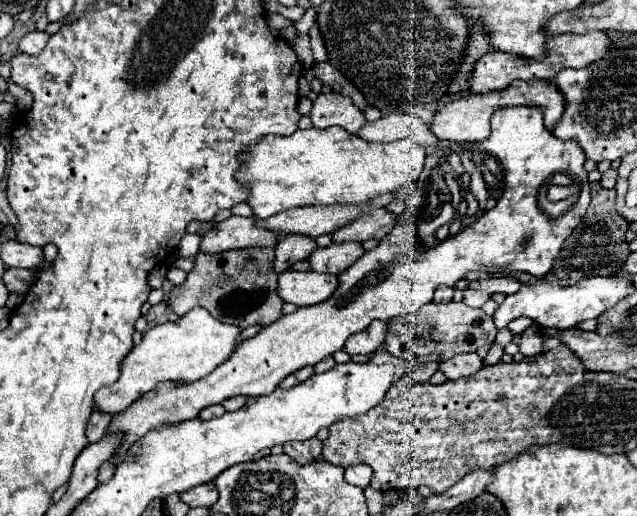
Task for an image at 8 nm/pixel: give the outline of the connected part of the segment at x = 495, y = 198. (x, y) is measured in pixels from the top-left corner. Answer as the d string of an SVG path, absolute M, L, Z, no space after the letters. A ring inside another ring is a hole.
M504 107L496 111L492 115L492 133L486 141L458 143L452 147L452 151L444 155L438 153L434 159L426 157L416 191L406 199L404 215L400 215L394 229L378 243L378 247L366 251L358 261L354 261L354 265L350 265L350 269L346 269L340 275L340 287L328 301L312 307L298 307L294 313L282 315L278 321L264 327L256 337L246 339L234 351L234 357L218 365L210 375L194 383L168 381L154 393L148 393L146 397L130 405L126 411L114 415L112 423L106 429L106 437L122 435L122 441L110 463L116 467L130 453L132 445L138 443L146 433L164 425L178 425L180 421L194 419L204 407L224 403L234 395L260 397L272 393L280 385L280 381L286 379L290 373L306 365L316 365L324 357L334 355L338 349L344 347L350 335L364 331L374 319L390 321L392 317L416 313L422 305L432 301L432 295L438 285L454 287L470 271L484 271L492 275L524 271L534 277L544 277L558 259L558 253L562 253L566 237L570 237L570 233L574 233L574 229L582 223L582 217L586 217L586 209L590 205L592 195L584 161L586 157L578 143L560 141L544 127L544 115L540 109ZM556 189L562 189L562 197L554 195ZM542 197L550 201L550 213L542 211ZM562 203L566 203L568 207L560 215L554 215L554 209L562 207Z

